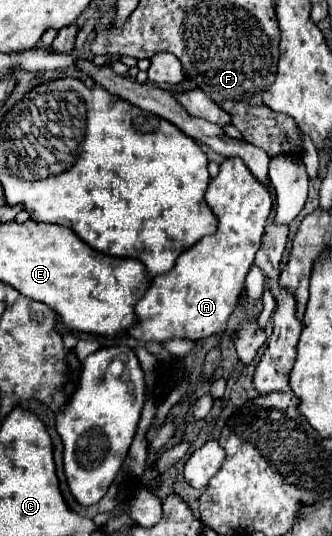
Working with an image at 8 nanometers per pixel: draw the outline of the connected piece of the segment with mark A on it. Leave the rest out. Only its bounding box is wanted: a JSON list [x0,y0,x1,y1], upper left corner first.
[127,157,273,343]

